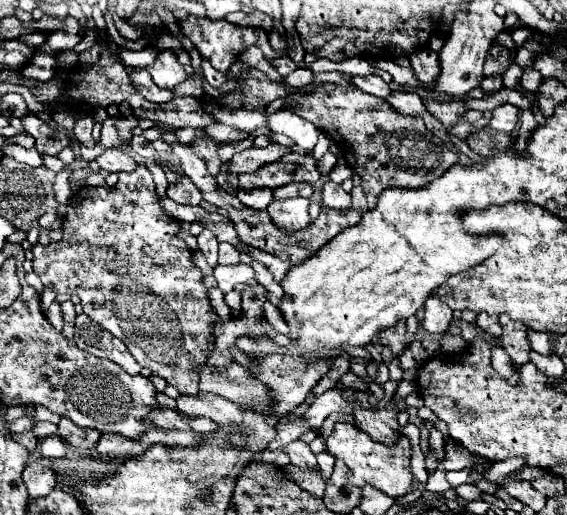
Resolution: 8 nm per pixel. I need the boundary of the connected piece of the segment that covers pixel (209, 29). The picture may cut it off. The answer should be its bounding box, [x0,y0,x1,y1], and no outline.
[180,17,280,73]

